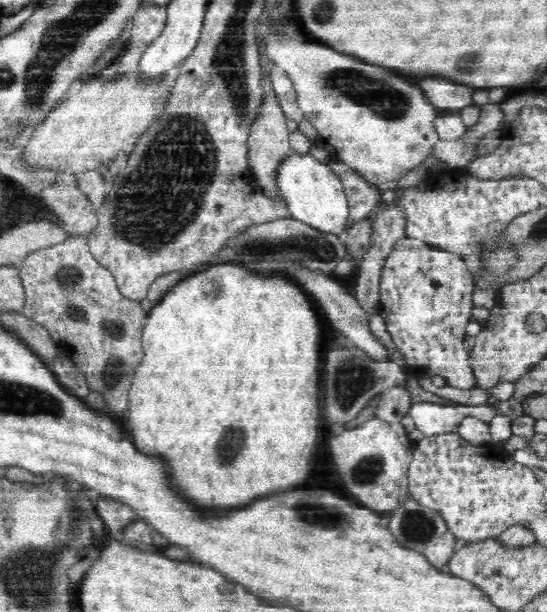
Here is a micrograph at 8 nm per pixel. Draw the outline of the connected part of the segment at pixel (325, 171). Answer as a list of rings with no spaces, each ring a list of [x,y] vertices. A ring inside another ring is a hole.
[[[290,153],[277,168],[277,188],[290,216],[302,220],[313,228],[343,237],[347,229],[349,205],[344,186],[328,164],[317,161],[309,153]]]

